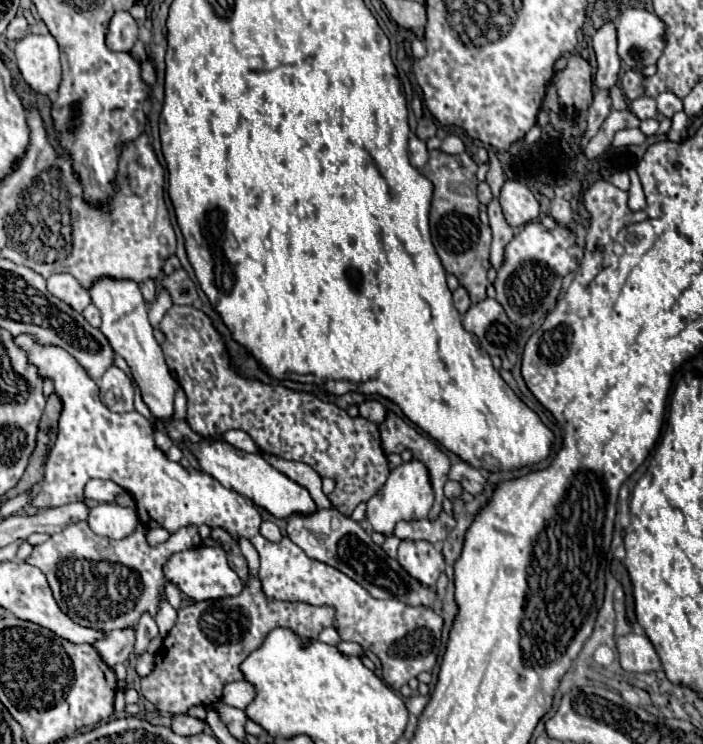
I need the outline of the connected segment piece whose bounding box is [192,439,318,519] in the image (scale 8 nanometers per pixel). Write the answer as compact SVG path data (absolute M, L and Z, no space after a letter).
M206 439L198 443L198 447L192 449L192 453L198 457L204 473L218 479L226 489L234 489L242 497L250 499L254 505L264 507L268 513L272 513L278 519L286 519L294 513L310 515L310 511L318 511L308 489L294 483L284 473L276 471L260 453L246 453L228 443L220 443L220 441L208 443Z

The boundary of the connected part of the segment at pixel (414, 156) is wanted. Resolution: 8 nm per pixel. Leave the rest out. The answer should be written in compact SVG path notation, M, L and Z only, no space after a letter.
M410 137L410 143L408 143L408 155L410 155L410 163L416 167L416 169L422 169L428 161L428 151L426 151L426 143L420 141L418 137Z

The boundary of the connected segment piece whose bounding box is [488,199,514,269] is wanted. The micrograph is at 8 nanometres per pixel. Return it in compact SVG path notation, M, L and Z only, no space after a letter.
M492 199L488 205L488 217L490 217L490 229L492 229L492 249L490 249L490 263L492 267L500 267L504 247L514 237L514 229L506 223L498 199Z

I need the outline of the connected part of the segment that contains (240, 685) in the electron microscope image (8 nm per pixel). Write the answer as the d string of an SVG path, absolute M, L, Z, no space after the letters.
M246 679L242 681L234 681L234 683L228 683L224 687L224 695L222 695L222 701L230 707L236 707L236 709L246 709L252 699L254 699L256 691L254 691L254 685Z

